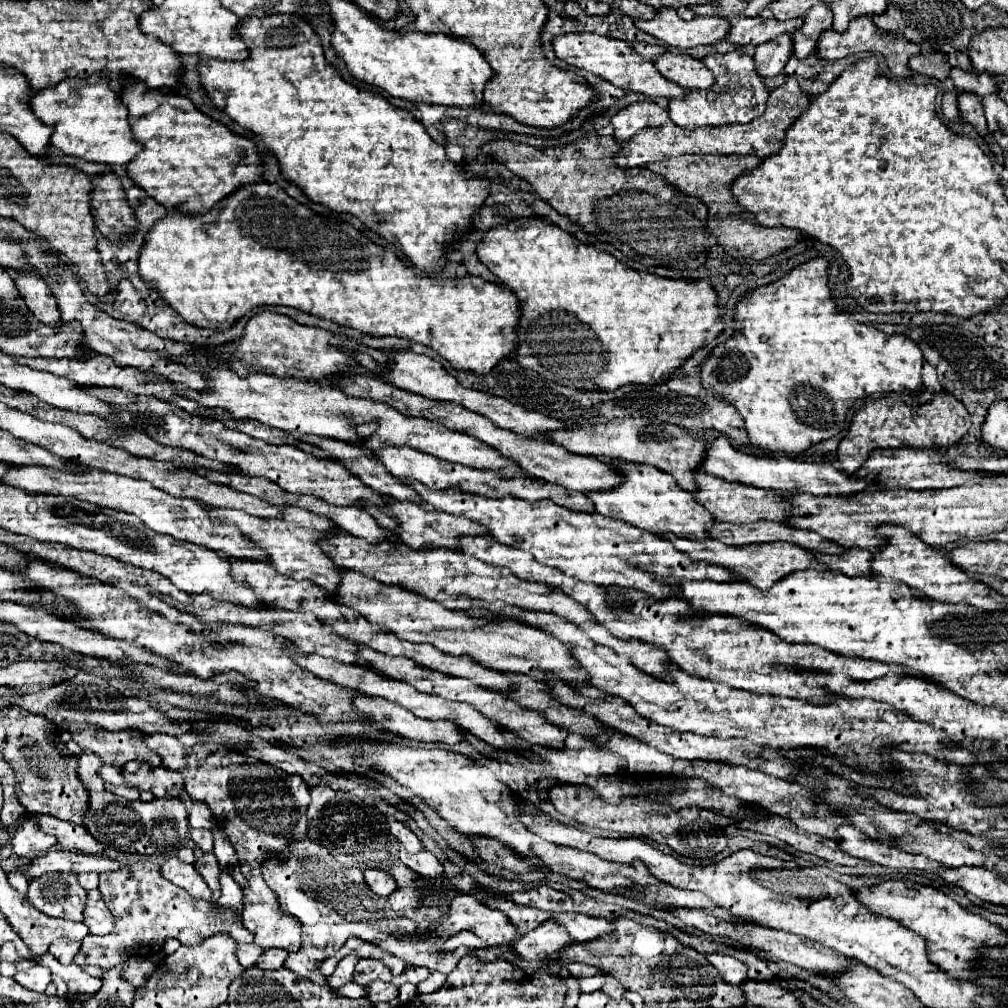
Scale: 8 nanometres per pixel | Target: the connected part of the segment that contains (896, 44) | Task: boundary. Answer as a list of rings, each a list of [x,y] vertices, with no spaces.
[[[861,16],[861,18],[853,18],[849,22],[849,28],[845,32],[835,32],[835,30],[825,30],[821,36],[819,36],[819,44],[817,44],[817,56],[821,58],[827,58],[827,60],[837,60],[837,58],[845,58],[845,56],[851,56],[851,54],[857,54],[857,52],[879,52],[887,58],[891,70],[901,76],[901,78],[909,78],[913,72],[909,68],[909,58],[919,54],[919,46],[911,44],[909,40],[903,40],[901,36],[897,34],[891,34],[891,32],[883,32],[879,30],[871,18],[867,16]]]

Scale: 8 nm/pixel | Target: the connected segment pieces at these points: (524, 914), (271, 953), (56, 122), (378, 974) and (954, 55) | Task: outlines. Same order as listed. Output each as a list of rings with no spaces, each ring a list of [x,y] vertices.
[[[503,900],[505,906],[501,904],[505,916],[511,920],[511,924],[515,926],[515,932],[521,936],[533,928],[537,928],[541,922],[549,920],[551,914],[549,912],[541,912],[537,908],[525,908],[525,906],[519,906],[511,900]]]
[[[277,948],[265,950],[265,954],[257,960],[257,966],[263,970],[279,970],[279,968],[283,968],[285,958],[287,958],[285,950],[277,950]]]
[[[65,78],[57,86],[35,92],[29,106],[41,122],[53,128],[51,146],[67,156],[101,164],[127,164],[141,150],[129,130],[127,110],[119,94],[109,90],[103,80],[89,84],[83,78]]]
[[[363,958],[363,960],[357,964],[355,974],[353,974],[353,980],[355,980],[357,984],[361,984],[361,986],[367,986],[367,984],[373,982],[373,980],[389,982],[391,978],[393,978],[393,976],[391,976],[389,968],[387,968],[383,962],[375,960],[375,958]]]
[[[950,44],[941,46],[941,52],[949,57],[949,64],[951,64],[953,68],[961,68],[961,70],[969,70],[969,68],[971,68],[971,60],[969,60],[969,56],[963,54],[963,52],[959,52],[959,50],[955,52]]]

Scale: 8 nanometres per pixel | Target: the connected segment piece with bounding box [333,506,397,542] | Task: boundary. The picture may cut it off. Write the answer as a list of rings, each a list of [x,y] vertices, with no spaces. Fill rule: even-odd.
[[[333,506],[333,524],[353,536],[365,538],[367,542],[377,542],[377,538],[397,540],[397,536],[393,536],[389,530],[377,526],[371,514],[355,506]]]

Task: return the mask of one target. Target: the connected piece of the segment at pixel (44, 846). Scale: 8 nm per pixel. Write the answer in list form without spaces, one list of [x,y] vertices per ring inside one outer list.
[[[21,820],[21,824],[15,830],[15,838],[11,840],[13,852],[17,856],[29,856],[29,854],[43,854],[55,846],[55,838],[43,834],[33,820]]]

